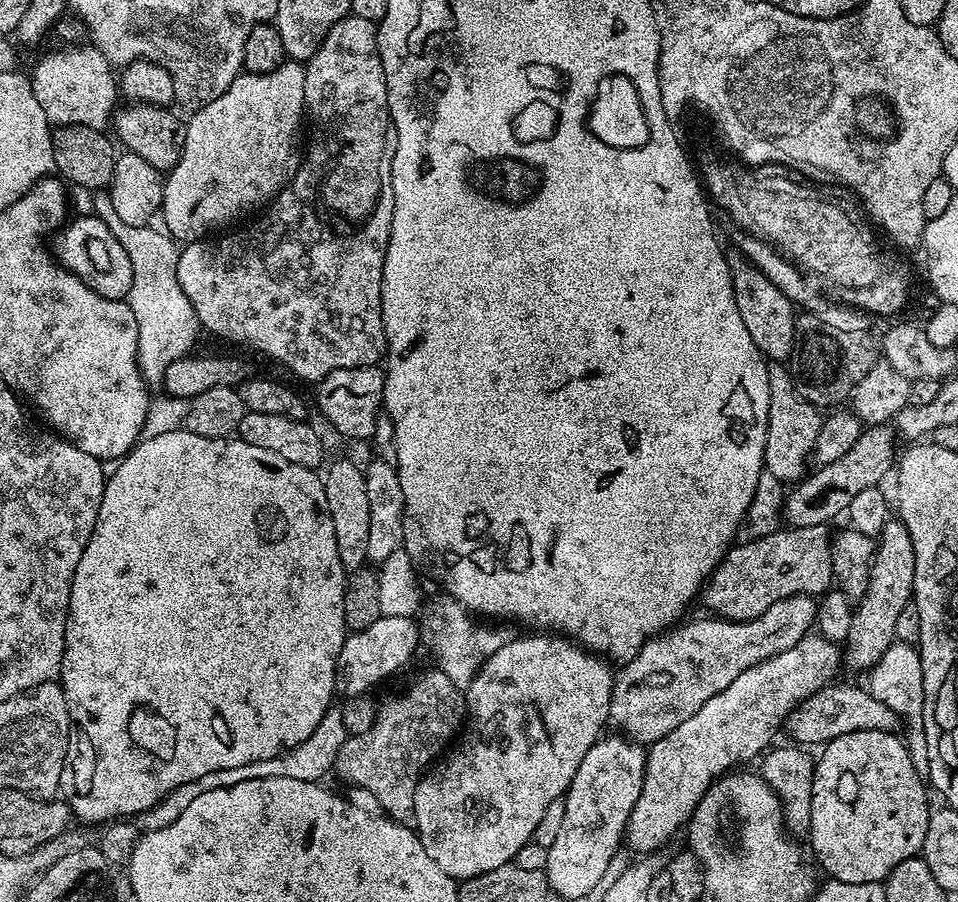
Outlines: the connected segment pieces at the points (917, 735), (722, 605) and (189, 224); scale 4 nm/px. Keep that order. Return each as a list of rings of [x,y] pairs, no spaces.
[[[893,641],[879,662],[869,671],[870,685],[868,690],[872,696],[878,698],[888,709],[900,717],[906,719],[908,734],[904,741],[908,746],[908,753],[914,768],[924,778],[929,772],[929,746],[926,744],[924,730],[924,679],[922,678],[922,664],[919,649],[911,643]]]
[[[828,524],[802,526],[784,526],[775,532],[760,534],[757,540],[748,540],[745,544],[736,542],[729,547],[720,565],[707,577],[702,588],[702,601],[709,608],[709,613],[725,620],[753,620],[774,602],[782,602],[782,598],[790,598],[801,594],[823,594],[833,587],[832,575],[832,537]]]
[[[291,58],[285,59],[283,64],[278,65],[274,70],[270,70],[269,72],[244,72],[241,75],[238,75],[234,78],[234,82],[230,82],[230,86],[226,86],[226,90],[222,94],[218,94],[214,99],[212,100],[206,100],[203,104],[199,105],[195,109],[196,112],[193,114],[192,117],[189,118],[189,120],[186,120],[186,123],[184,124],[184,145],[182,146],[182,152],[180,154],[180,157],[178,158],[178,162],[176,165],[174,165],[170,171],[167,173],[166,179],[163,181],[164,185],[164,200],[162,205],[162,215],[164,214],[164,224],[163,227],[166,229],[169,236],[172,237],[173,240],[177,242],[187,242],[190,240],[203,240],[205,237],[207,237],[209,234],[215,233],[217,230],[223,229],[225,226],[223,224],[228,224],[231,222],[231,220],[236,220],[239,218],[240,215],[243,214],[244,211],[247,210],[247,208],[252,208],[255,206],[255,204],[260,204],[259,206],[264,206],[269,203],[273,198],[275,198],[280,191],[283,190],[286,185],[292,181],[294,178],[294,174],[296,171],[300,168],[300,161],[302,159],[302,152],[301,149],[296,149],[296,135],[300,132],[300,119],[303,121],[306,116],[306,109],[304,106],[304,70],[305,65],[301,63],[299,60],[294,60]]]

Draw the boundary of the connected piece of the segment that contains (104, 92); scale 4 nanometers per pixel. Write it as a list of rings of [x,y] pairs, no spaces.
[[[90,44],[78,45],[66,46],[40,59],[28,76],[31,89],[51,125],[90,126],[103,131],[116,110],[118,82],[112,65],[101,51]]]

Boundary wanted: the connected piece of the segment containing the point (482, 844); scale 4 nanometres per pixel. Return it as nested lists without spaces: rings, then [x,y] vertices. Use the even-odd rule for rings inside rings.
[[[556,634],[528,635],[532,636],[524,636],[521,640],[514,638],[502,646],[502,650],[491,656],[468,683],[468,733],[464,737],[461,735],[447,755],[437,759],[416,783],[414,831],[426,854],[457,882],[515,861],[518,850],[535,837],[538,822],[542,822],[542,814],[546,814],[550,802],[567,793],[578,766],[582,766],[582,758],[586,758],[586,750],[601,739],[604,724],[606,728],[609,723],[613,665],[603,655],[590,652],[571,639]]]

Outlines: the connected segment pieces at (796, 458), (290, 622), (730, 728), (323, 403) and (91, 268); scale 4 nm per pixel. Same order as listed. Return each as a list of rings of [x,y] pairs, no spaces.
[[[783,361],[768,363],[768,429],[764,467],[783,482],[799,482],[809,471],[810,457],[815,450],[822,421],[821,409],[800,393],[789,367]]]
[[[183,427],[174,429],[170,434],[158,434],[154,438],[141,439],[113,468],[116,469],[113,472],[111,469],[110,475],[104,482],[102,506],[98,506],[98,518],[94,522],[94,530],[86,542],[86,550],[82,550],[82,558],[74,570],[74,582],[70,590],[68,621],[64,635],[64,657],[58,681],[60,687],[64,689],[68,716],[72,720],[72,729],[68,733],[68,758],[64,765],[60,786],[63,799],[66,801],[71,815],[75,819],[77,816],[76,820],[84,826],[104,826],[109,822],[119,821],[121,818],[139,817],[141,813],[149,811],[183,783],[194,782],[196,778],[210,774],[214,770],[228,770],[231,767],[258,762],[260,759],[274,758],[283,750],[306,741],[306,738],[314,733],[315,727],[322,722],[323,715],[333,703],[332,690],[335,691],[338,678],[336,659],[338,650],[342,650],[342,642],[346,635],[344,611],[342,610],[346,571],[339,561],[333,523],[326,506],[324,481],[313,469],[298,466],[294,462],[286,462],[286,458],[278,458],[278,454],[274,454],[270,450],[262,450],[262,446],[250,446],[250,442],[239,438],[202,438]]]
[[[819,634],[804,636],[790,650],[782,650],[782,654],[774,654],[738,674],[726,690],[714,694],[698,714],[690,714],[682,726],[674,726],[670,734],[656,740],[647,749],[646,766],[644,767],[644,781],[642,794],[638,794],[638,802],[634,802],[634,810],[628,819],[626,844],[633,848],[637,854],[651,854],[665,847],[667,840],[676,831],[687,825],[692,817],[693,810],[698,802],[708,793],[708,787],[715,784],[721,776],[729,770],[739,769],[747,760],[761,755],[773,743],[772,735],[787,721],[788,716],[803,700],[812,696],[818,690],[828,687],[837,679],[842,669],[842,648],[837,641],[827,640]]]
[[[379,367],[339,368],[323,376],[315,388],[316,404],[334,431],[352,440],[371,441],[384,402],[384,372]]]
[[[95,214],[87,215],[80,216],[77,220],[69,219],[55,233],[55,259],[75,276],[85,280],[98,294],[102,294],[108,300],[123,300],[127,297],[132,285],[130,254],[126,254],[126,250],[122,250],[122,242],[118,242],[118,238],[114,238],[114,234],[110,230],[110,226],[106,226],[106,222],[102,222]]]

